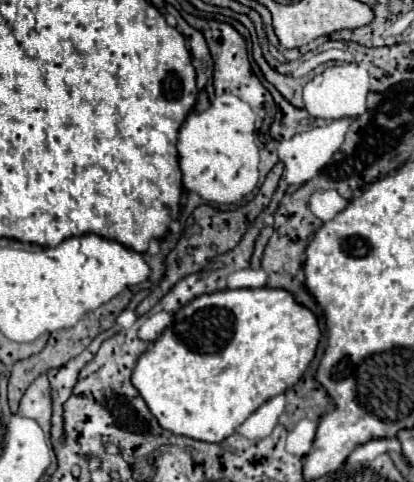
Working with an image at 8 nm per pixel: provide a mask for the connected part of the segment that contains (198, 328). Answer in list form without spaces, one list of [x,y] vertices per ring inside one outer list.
[[[258,288],[258,290],[220,290],[220,292],[212,292],[212,294],[202,294],[198,298],[194,298],[190,304],[186,304],[184,308],[180,308],[178,312],[174,312],[174,320],[172,324],[160,334],[160,338],[156,338],[156,342],[152,344],[152,348],[148,348],[136,362],[136,368],[132,372],[132,384],[136,386],[136,390],[140,392],[140,396],[144,398],[144,402],[148,404],[150,412],[156,416],[156,420],[160,422],[162,428],[170,430],[172,434],[182,434],[182,436],[190,436],[194,440],[204,440],[204,442],[222,442],[224,438],[228,438],[230,434],[236,432],[236,428],[260,406],[264,404],[268,398],[274,398],[276,394],[286,392],[288,388],[292,388],[304,374],[304,370],[308,368],[308,364],[312,362],[314,354],[316,354],[316,346],[320,340],[320,328],[318,328],[318,320],[316,316],[300,306],[294,296],[286,290],[276,290],[276,288]]]

